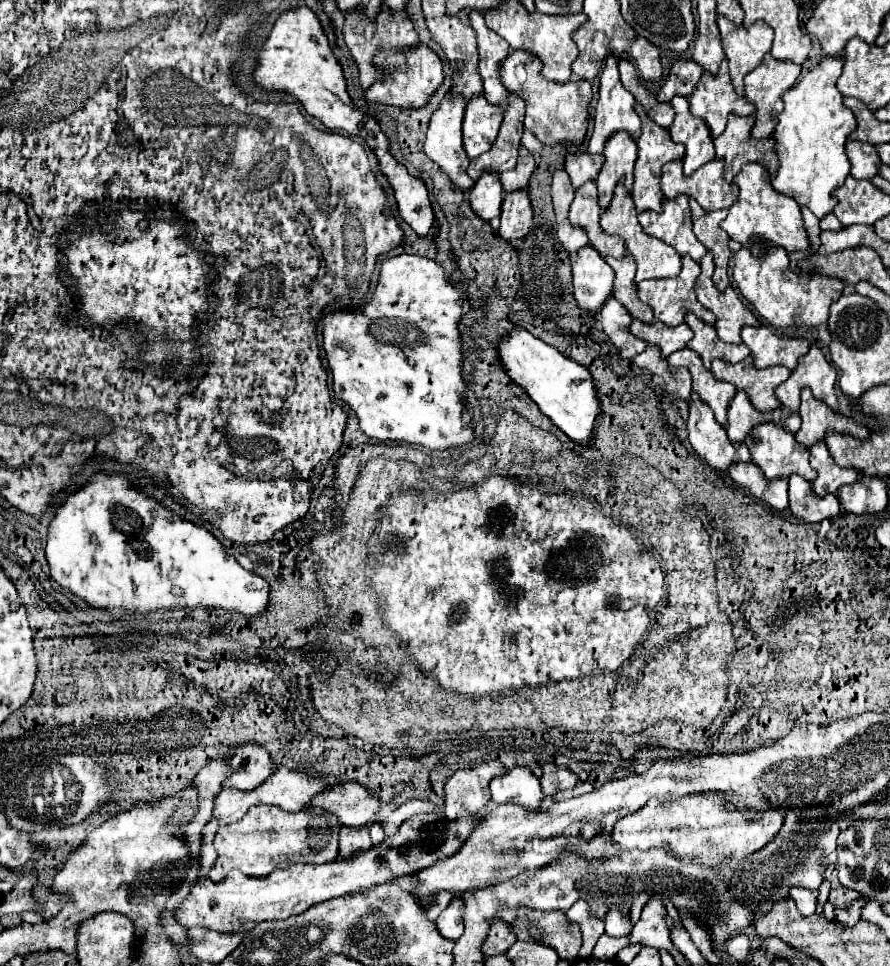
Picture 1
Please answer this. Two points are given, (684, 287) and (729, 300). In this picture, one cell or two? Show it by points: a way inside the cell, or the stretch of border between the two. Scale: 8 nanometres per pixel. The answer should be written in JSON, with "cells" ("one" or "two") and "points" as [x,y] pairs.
{"cells":"two","points":[[699,263],[701,274],[699,275],[695,291],[698,302],[704,308],[713,312],[715,325]]}

